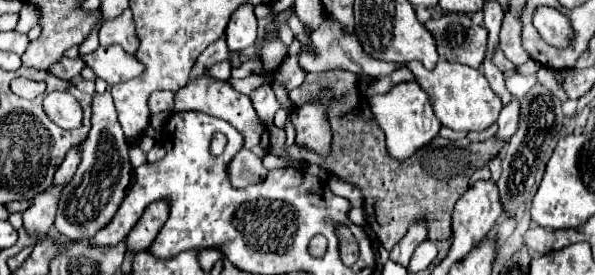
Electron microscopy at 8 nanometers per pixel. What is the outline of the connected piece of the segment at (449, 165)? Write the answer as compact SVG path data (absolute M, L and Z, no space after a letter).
M347 70L307 74L305 82L289 92L289 98L295 106L301 106L305 100L313 100L321 88L331 88L335 94L335 100L329 108L329 124L333 132L331 152L329 156L319 156L303 146L293 144L289 148L291 158L299 162L315 162L339 176L341 180L357 184L365 196L367 222L387 250L393 248L403 238L403 234L407 234L411 222L417 220L427 220L428 239L437 242L447 240L451 236L453 204L469 188L467 182L471 174L477 168L487 166L491 158L503 152L505 140L489 138L485 142L471 142L469 138L445 140L437 136L429 146L419 150L407 162L397 162L389 156L385 148L383 130L375 122L365 96L359 92L355 74L347 74Z

